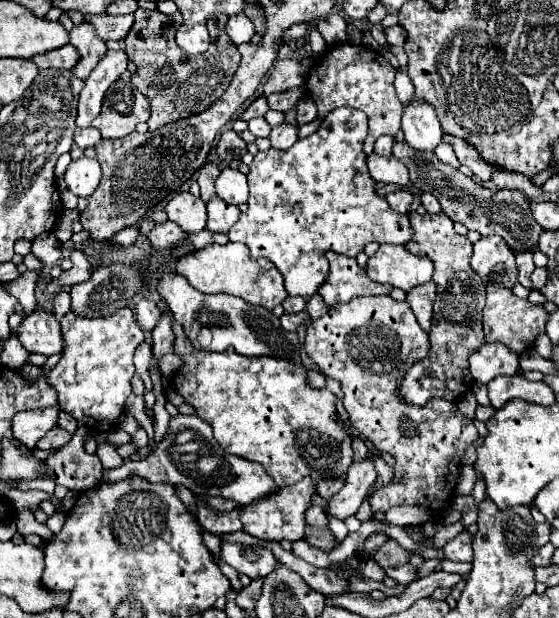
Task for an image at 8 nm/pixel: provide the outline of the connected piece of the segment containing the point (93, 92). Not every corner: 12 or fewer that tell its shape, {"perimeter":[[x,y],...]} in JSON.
{"perimeter":[[107,50],[79,94],[79,128],[91,126],[127,54]]}

